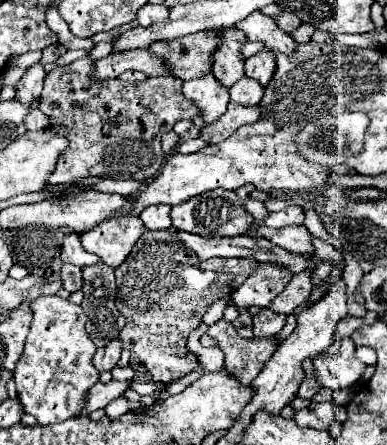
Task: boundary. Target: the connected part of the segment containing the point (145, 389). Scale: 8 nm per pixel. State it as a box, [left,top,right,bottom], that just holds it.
[132,380,166,396]

